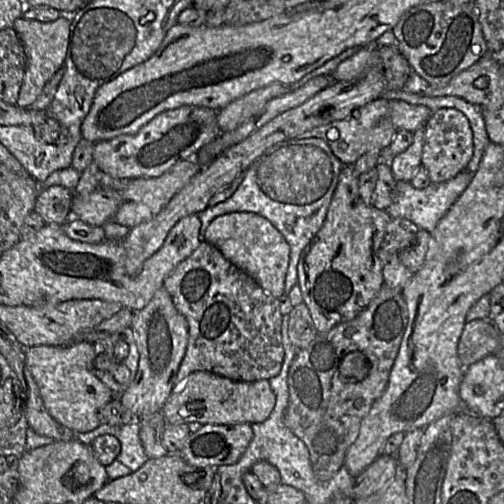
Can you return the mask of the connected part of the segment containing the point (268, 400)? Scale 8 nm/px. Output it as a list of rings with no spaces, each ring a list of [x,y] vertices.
[[[196,371],[173,388],[161,412],[168,425],[261,423],[272,413],[276,397],[268,380],[235,381],[207,371]]]

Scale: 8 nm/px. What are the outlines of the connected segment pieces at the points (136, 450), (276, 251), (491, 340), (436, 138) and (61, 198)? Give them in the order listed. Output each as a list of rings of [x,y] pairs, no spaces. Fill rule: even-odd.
[[[138,420],[130,424],[117,426],[101,424],[93,431],[76,434],[75,439],[86,445],[90,445],[95,438],[101,435],[115,437],[121,445],[121,451],[116,460],[134,472],[149,460],[141,442],[140,428]]]
[[[232,212],[217,216],[204,230],[202,239],[217,247],[227,260],[246,272],[274,298],[278,299],[285,294],[290,246],[267,218],[253,212]]]
[[[489,319],[466,322],[457,347],[461,364],[467,368],[472,363],[494,354],[501,342],[500,332]]]
[[[440,108],[432,112],[424,126],[424,145],[422,151],[422,165],[428,171],[431,182],[443,183],[453,179],[465,170],[474,152],[473,132],[468,118],[455,108]]]
[[[55,185],[41,189],[36,198],[34,212],[47,224],[65,225],[72,217],[72,198],[72,191],[63,186]]]

